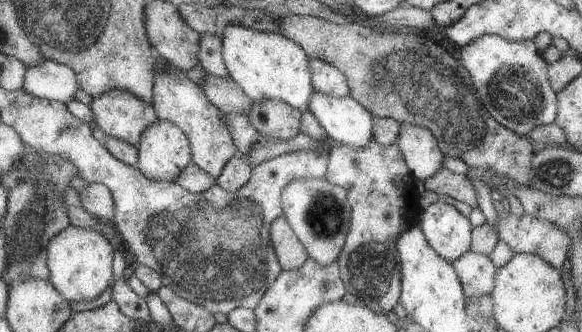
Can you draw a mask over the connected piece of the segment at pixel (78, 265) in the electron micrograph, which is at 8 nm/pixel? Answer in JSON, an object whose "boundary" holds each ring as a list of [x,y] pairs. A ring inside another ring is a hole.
{"boundary":[[[70,224],[48,241],[46,247],[48,282],[68,302],[90,301],[112,285],[113,253],[110,243],[98,231]]]}

